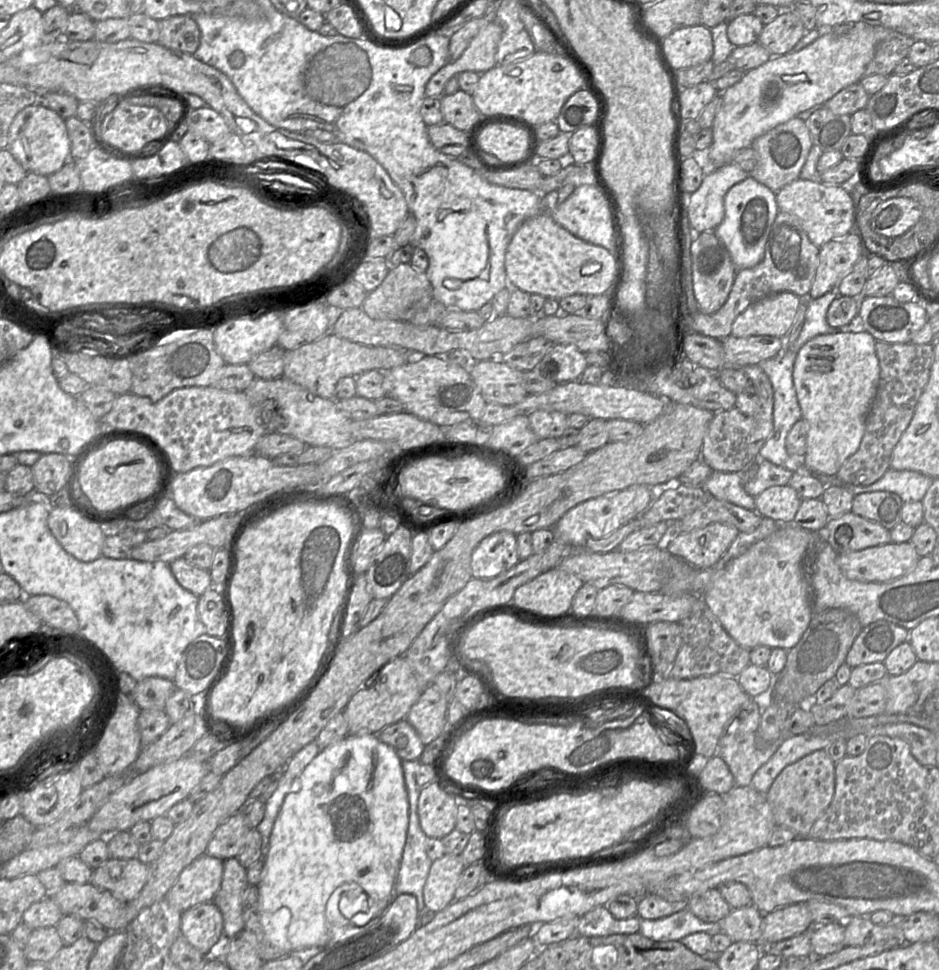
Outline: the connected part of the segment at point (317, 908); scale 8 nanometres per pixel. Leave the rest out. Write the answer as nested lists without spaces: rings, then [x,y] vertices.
[[[348,734],[339,742],[321,750],[306,766],[300,776],[300,790],[289,793],[282,804],[270,835],[269,851],[264,862],[259,891],[259,918],[267,941],[283,951],[304,952],[309,949],[322,949],[330,941],[330,934],[325,919],[325,908],[332,892],[340,885],[348,882],[357,883],[366,893],[370,907],[376,905],[376,918],[381,916],[393,900],[394,887],[400,865],[409,823],[409,800],[402,769],[402,760],[395,750],[383,743],[377,734]]]

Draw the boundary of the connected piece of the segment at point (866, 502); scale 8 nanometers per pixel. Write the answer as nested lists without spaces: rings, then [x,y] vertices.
[[[876,491],[854,496],[852,512],[891,530],[901,521],[903,501],[892,492]]]

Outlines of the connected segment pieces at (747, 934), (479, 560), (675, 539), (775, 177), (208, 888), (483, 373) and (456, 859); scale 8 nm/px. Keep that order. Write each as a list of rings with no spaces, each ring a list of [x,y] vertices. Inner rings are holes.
[[[752,904],[732,909],[720,922],[720,930],[728,935],[733,942],[761,941],[763,913]]]
[[[510,531],[494,532],[480,541],[472,553],[472,577],[491,579],[519,562],[517,535]]]
[[[714,522],[689,532],[674,533],[667,551],[697,569],[709,569],[718,562],[739,532],[731,524]]]
[[[794,117],[774,127],[752,142],[751,147],[757,154],[757,164],[749,172],[749,176],[777,193],[785,185],[799,178],[812,146],[813,142],[806,122]]]
[[[206,853],[179,875],[166,895],[168,903],[184,912],[192,906],[213,901],[222,882],[224,861]]]
[[[491,358],[481,361],[475,360],[475,365],[469,372],[486,403],[501,405],[515,405],[528,395],[523,386],[522,373],[523,372],[508,366],[501,358]]]
[[[444,854],[432,861],[423,888],[426,908],[436,913],[454,901],[454,893],[465,867],[460,855]]]

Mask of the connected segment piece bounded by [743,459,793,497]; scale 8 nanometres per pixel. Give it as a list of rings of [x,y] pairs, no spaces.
[[[758,459],[755,475],[746,478],[743,487],[749,495],[756,497],[769,487],[788,485],[792,475],[793,472],[789,469],[765,459]]]

